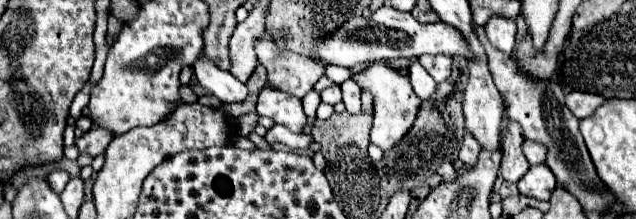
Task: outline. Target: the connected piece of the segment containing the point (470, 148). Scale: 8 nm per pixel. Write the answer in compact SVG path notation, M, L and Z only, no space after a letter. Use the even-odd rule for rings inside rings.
M465 131L458 156L465 165L473 165L477 161L477 157L479 157L479 145L468 131Z

